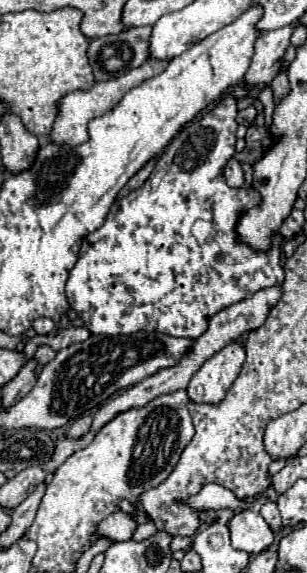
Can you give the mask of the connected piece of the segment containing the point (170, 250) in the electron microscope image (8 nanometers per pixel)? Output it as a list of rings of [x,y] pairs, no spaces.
[[[225,98],[217,108],[205,114],[205,118],[181,130],[157,160],[147,182],[129,196],[115,200],[103,226],[85,236],[79,260],[67,280],[67,300],[91,334],[119,336],[143,330],[199,338],[199,334],[207,330],[209,318],[219,310],[285,280],[281,266],[283,236],[279,232],[271,236],[269,250],[251,248],[241,242],[235,232],[239,216],[251,206],[261,204],[257,190],[249,186],[239,190],[229,188],[223,178],[223,168],[235,154],[235,116],[235,98]]]

